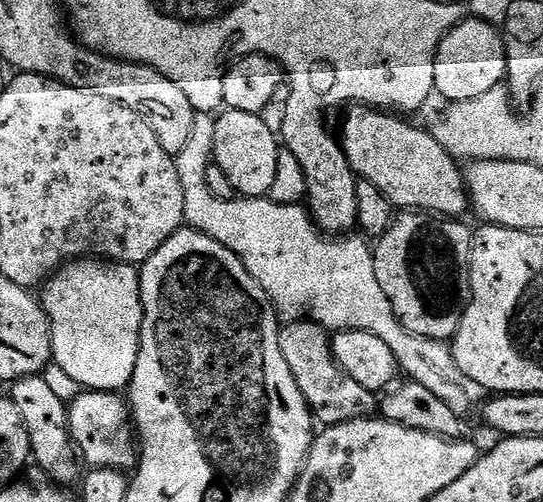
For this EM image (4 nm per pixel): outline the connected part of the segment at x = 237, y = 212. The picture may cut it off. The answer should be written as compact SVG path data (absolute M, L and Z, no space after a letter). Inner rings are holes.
M197 113L194 119L194 132L190 134L190 140L182 151L175 154L178 177L182 179L184 191L184 219L189 229L197 229L199 233L210 235L216 241L224 241L238 259L254 275L254 279L266 291L266 295L272 300L272 306L277 314L285 322L290 321L316 321L329 331L366 331L370 335L378 335L386 347L394 355L401 374L405 373L408 381L416 381L426 391L431 391L450 407L450 411L461 415L468 415L471 409L479 410L486 401L486 390L482 383L474 383L466 371L458 367L451 348L445 342L426 339L422 335L414 335L402 327L390 299L386 299L386 291L378 284L378 275L374 271L374 249L363 236L360 235L325 235L320 226L312 219L311 212L303 204L283 205L274 203L268 197L241 197L239 195L231 201L218 199L214 191L208 189L206 183L206 171L210 164L210 154L214 143L215 120L207 113ZM364 273L364 317L355 321L356 308L360 305L360 277Z

